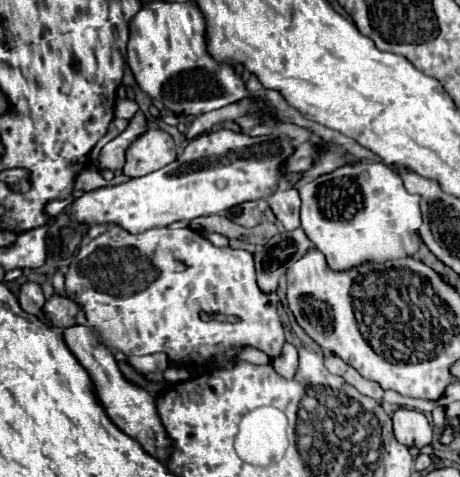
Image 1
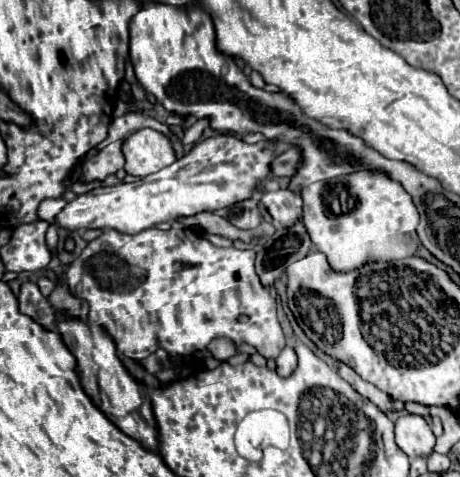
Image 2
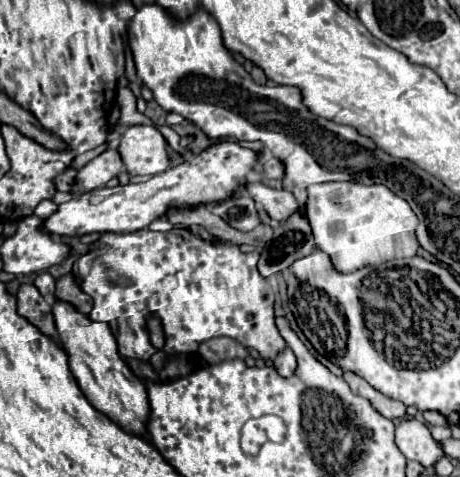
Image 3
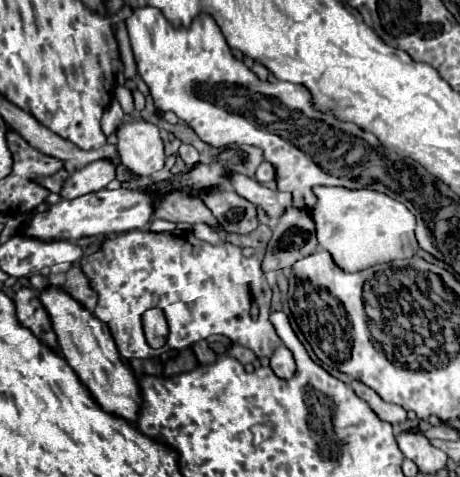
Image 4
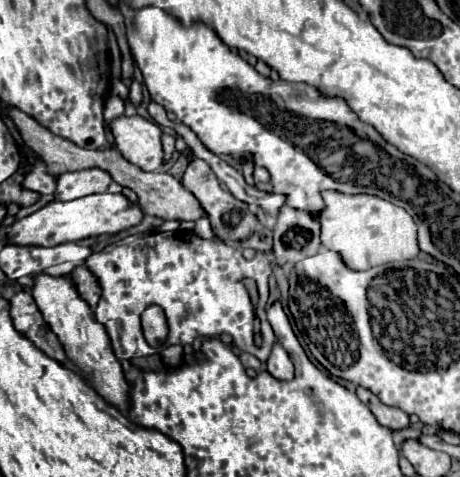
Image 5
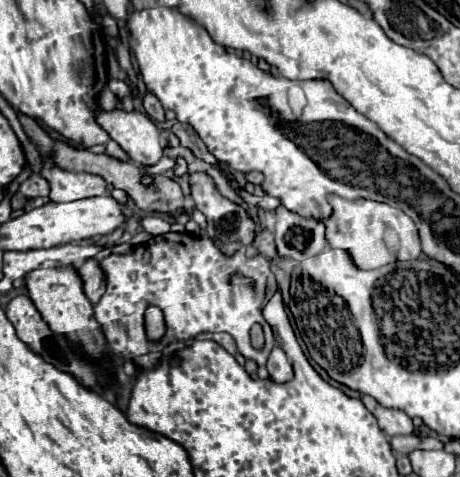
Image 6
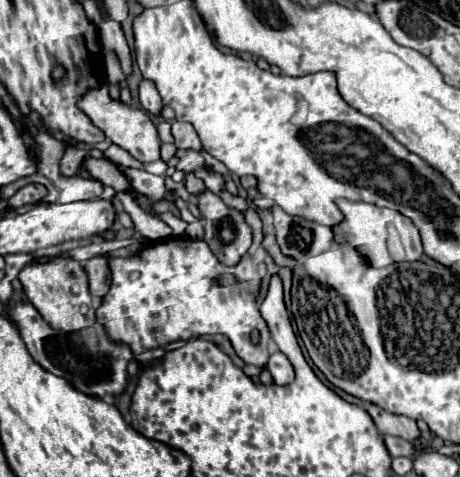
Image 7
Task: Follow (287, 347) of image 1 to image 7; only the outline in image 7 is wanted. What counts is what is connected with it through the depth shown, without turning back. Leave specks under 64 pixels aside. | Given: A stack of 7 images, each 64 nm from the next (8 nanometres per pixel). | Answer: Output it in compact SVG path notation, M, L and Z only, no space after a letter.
M274 352L266 364L268 372L272 374L274 382L284 386L284 384L290 384L294 380L294 368L290 364L290 360L282 354L282 352Z

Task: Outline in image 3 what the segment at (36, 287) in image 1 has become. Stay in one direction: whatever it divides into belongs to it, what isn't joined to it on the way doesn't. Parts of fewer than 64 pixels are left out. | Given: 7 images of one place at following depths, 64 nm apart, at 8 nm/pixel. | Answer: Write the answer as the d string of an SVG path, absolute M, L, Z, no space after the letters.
M22 284L18 294L18 312L26 320L30 320L40 332L54 336L56 326L54 326L54 316L52 316L52 304L42 298L38 288L34 284Z

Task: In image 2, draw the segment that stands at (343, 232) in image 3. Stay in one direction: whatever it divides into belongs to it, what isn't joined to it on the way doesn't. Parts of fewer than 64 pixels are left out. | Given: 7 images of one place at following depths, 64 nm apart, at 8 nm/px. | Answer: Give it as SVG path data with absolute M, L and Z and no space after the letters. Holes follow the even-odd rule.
M358 170L332 180L322 180L302 190L304 212L302 224L316 250L324 252L328 264L338 272L350 272L362 268L366 262L390 262L398 258L414 256L418 248L418 210L412 196L400 182L392 180L384 172ZM342 186L348 188L354 206L342 212Z

